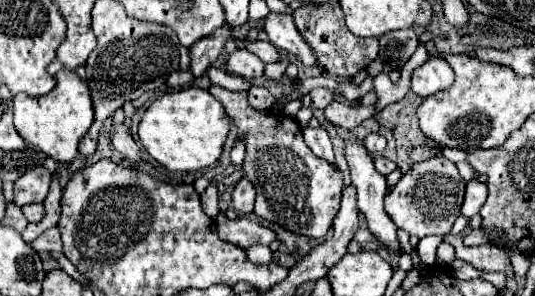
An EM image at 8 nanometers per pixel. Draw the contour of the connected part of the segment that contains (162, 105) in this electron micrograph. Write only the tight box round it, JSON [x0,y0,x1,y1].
[138,85,230,171]

